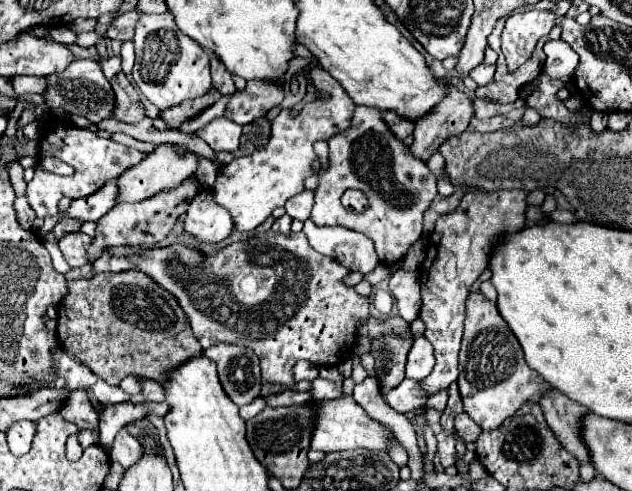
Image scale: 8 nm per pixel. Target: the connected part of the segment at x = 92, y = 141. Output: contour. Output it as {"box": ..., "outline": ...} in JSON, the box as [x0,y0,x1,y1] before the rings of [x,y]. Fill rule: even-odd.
{"box":[27,115,143,219],"outline":[[[51,115],[51,119],[47,119],[47,123],[43,123],[39,135],[41,135],[39,155],[51,153],[51,155],[55,155],[55,157],[59,157],[59,159],[63,159],[75,167],[75,175],[71,175],[71,177],[49,175],[47,171],[43,171],[39,167],[35,169],[35,177],[27,183],[27,201],[39,219],[55,217],[57,215],[57,203],[61,197],[79,199],[79,197],[91,195],[107,179],[119,177],[125,169],[137,165],[143,159],[143,155],[137,149],[119,145],[111,139],[103,139],[103,137],[95,135],[93,131],[83,131],[83,129],[75,129],[71,125],[63,125],[63,123],[55,121],[53,115]]]}

